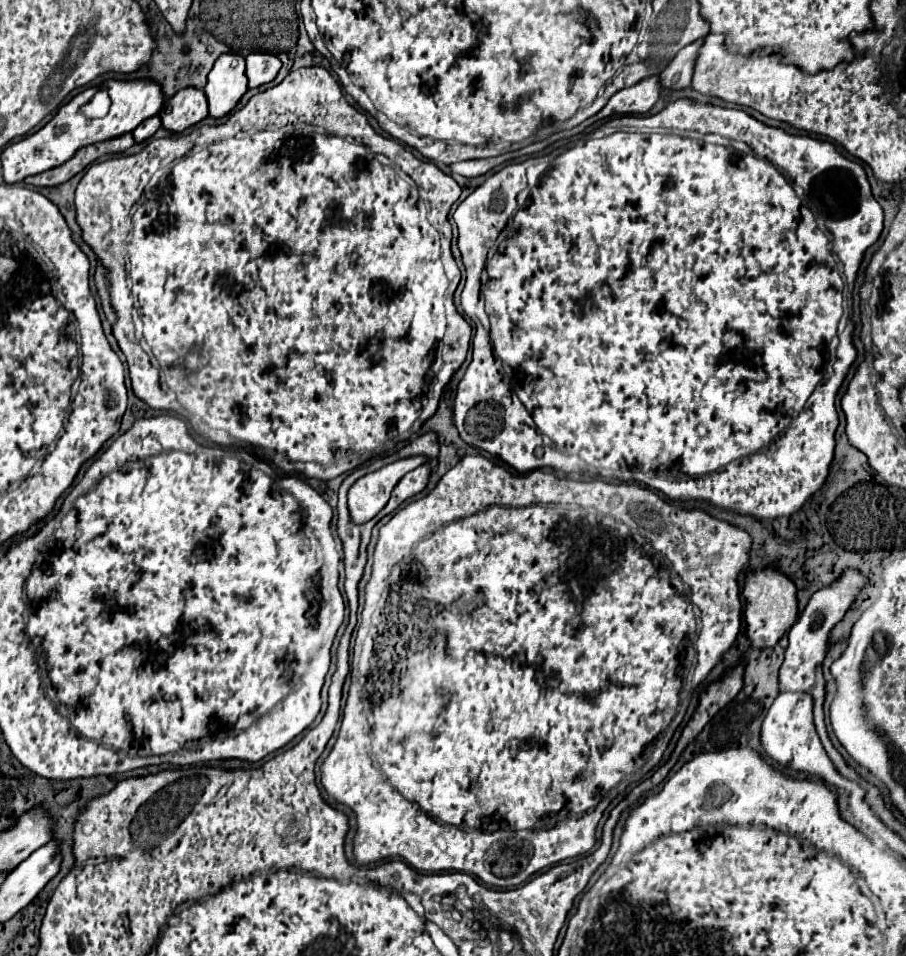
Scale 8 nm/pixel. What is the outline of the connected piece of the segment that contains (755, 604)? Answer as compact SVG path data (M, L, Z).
M762 570L762 572L756 572L746 578L742 596L746 600L744 620L746 620L746 636L750 640L750 646L754 650L774 648L774 644L778 644L778 640L798 620L796 586L792 584L792 580L788 580L784 574L780 574L776 570Z

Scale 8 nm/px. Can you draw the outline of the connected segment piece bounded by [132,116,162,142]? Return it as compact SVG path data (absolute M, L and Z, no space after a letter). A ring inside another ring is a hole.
M152 116L150 120L144 120L142 124L138 124L138 128L132 132L132 136L134 136L134 140L136 142L142 142L142 140L146 140L146 138L150 138L158 128L160 128L160 116Z

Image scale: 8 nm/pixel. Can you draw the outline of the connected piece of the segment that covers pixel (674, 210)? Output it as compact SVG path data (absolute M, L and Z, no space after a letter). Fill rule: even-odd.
M680 98L680 100L672 102L672 104L668 104L662 112L658 112L656 115L641 117L637 115L623 115L595 129L586 135L586 139L582 138L578 140L573 147L567 148L562 154L558 154L558 156L552 160L550 168L540 176L538 184L530 190L530 194L528 194L524 206L520 206L520 208L516 210L516 196L518 196L520 190L526 188L526 168L532 166L534 163L538 164L537 158L528 158L526 162L508 164L508 166L504 166L502 170L494 172L494 174L492 174L484 184L480 184L468 198L464 198L464 200L458 204L456 212L454 212L454 222L456 222L456 226L458 226L458 248L460 248L460 252L462 252L462 262L464 262L464 266L466 266L466 286L464 286L464 290L462 290L462 308L464 308L464 312L474 320L474 324L477 324L477 329L484 329L486 331L485 335L488 334L488 336L485 336L475 333L472 341L472 360L470 366L468 366L468 370L466 370L464 374L464 378L462 378L460 384L458 384L458 392L456 392L454 400L454 423L456 428L458 428L458 432L460 432L460 436L462 436L462 440L464 440L466 444L470 444L470 446L476 446L476 448L480 448L480 450L492 454L492 456L498 456L502 462L506 462L510 468L514 468L514 470L520 472L520 474L532 472L532 470L536 470L536 468L552 468L552 470L562 472L562 474L566 474L566 476L582 476L582 474L586 474L586 476L598 476L598 474L594 474L594 468L596 468L596 470L600 470L600 476L612 474L612 478L616 478L616 480L620 480L620 482L640 482L640 484L644 484L644 486L650 486L650 488L662 492L662 494L668 496L670 500L706 500L706 502L710 502L710 504L714 504L716 508L722 508L722 510L726 510L726 512L736 512L736 514L742 514L742 516L754 516L754 518L762 518L762 520L774 520L774 518L780 518L780 516L792 516L792 514L796 514L796 512L814 496L814 492L818 492L818 490L822 488L822 484L826 482L826 476L828 476L828 470L830 470L830 462L834 460L834 446L836 446L836 442L834 442L834 432L836 432L836 428L838 428L836 394L838 394L838 390L840 390L840 386L842 386L842 382L844 382L844 378L846 378L850 366L854 364L854 360L856 360L856 356L858 356L858 350L856 350L856 346L854 346L854 342L852 342L852 332L854 332L855 324L852 320L849 320L848 326L838 334L840 346L838 346L838 360L836 360L836 364L834 364L834 366L836 366L836 368L834 368L834 376L830 376L828 380L822 380L822 376L824 376L824 364L826 364L826 360L824 360L826 344L832 342L832 338L836 336L836 332L838 332L838 322L840 322L842 312L844 312L844 310L842 310L842 288L844 288L844 282L842 282L842 276L840 276L840 272L838 272L838 262L836 262L834 254L844 262L844 274L846 274L846 278L848 278L847 283L854 284L858 274L858 268L860 268L862 258L864 258L864 252L878 240L878 236L880 236L880 232L882 232L884 212L882 212L880 204L874 200L874 196L872 196L872 192L870 192L870 182L868 182L868 178L866 178L864 168L862 168L860 164L856 164L856 162L844 158L842 154L838 154L836 148L834 148L830 142L826 142L826 140L818 140L818 138L810 138L810 136L792 136L792 134L784 132L782 128L766 126L764 122L756 120L754 116L750 116L750 114L746 114L746 112L742 112L742 110L720 108L720 106L714 106L714 104L710 104L710 102L696 102L696 100L690 100L690 98ZM619 122L630 123L630 128L617 128ZM732 140L742 140L742 142L750 144L750 146L754 148L754 152L742 154L742 152L734 150L731 146ZM770 162L776 164L778 168L782 168L788 176L796 176L796 184L806 190L806 196L810 198L810 202L812 202L812 204L818 202L816 206L822 210L822 214L824 214L824 218L826 218L826 226L828 226L828 230L834 234L834 240L832 240L832 242L826 238L826 234L824 234L822 230L818 230L816 218L814 218L814 214L810 212L810 208L806 208L804 204L800 204L800 198L796 196L796 192L794 192L792 184L788 182L788 178L786 178L782 172L778 172L778 168L772 166ZM496 238L498 238L498 250L496 250L496 254L488 260L488 268L486 268L486 270L488 270L488 282L484 284L484 290L482 290L482 292L484 292L484 300L486 300L486 312L483 311L481 307L477 307L476 314L476 306L478 306L478 302L480 302L480 289L482 286L480 276L482 276L482 270L484 270L484 264L486 264L488 248L494 244ZM504 374L506 374L506 378L512 380L514 392L516 392L516 396L518 396L518 400L520 400L518 406L522 406L526 412L524 412L524 410L512 412L512 408L508 408L514 394L512 394L510 382L502 382L502 380L506 380ZM792 420L796 420L796 424L794 424L794 428L788 428Z

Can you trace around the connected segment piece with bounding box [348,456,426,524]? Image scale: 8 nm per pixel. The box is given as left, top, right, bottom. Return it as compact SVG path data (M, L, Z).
M412 456L412 458L392 462L376 472L360 478L348 490L348 510L350 510L352 522L364 524L364 522L372 520L390 500L390 492L398 484L398 480L406 472L414 470L416 466L420 466L424 462L426 462L426 458Z

